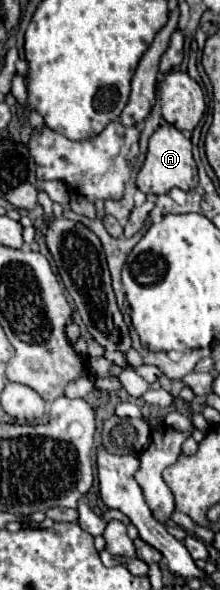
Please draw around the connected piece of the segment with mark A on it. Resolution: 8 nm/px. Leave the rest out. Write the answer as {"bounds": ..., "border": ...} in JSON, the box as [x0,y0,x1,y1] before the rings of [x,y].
{"bounds":[136,124,198,196],"border":[[[164,124],[152,134],[148,142],[148,154],[138,172],[136,184],[144,194],[156,194],[156,196],[168,194],[172,188],[188,192],[198,186],[198,170],[192,158],[192,144],[178,128],[172,128],[172,124]]]}

